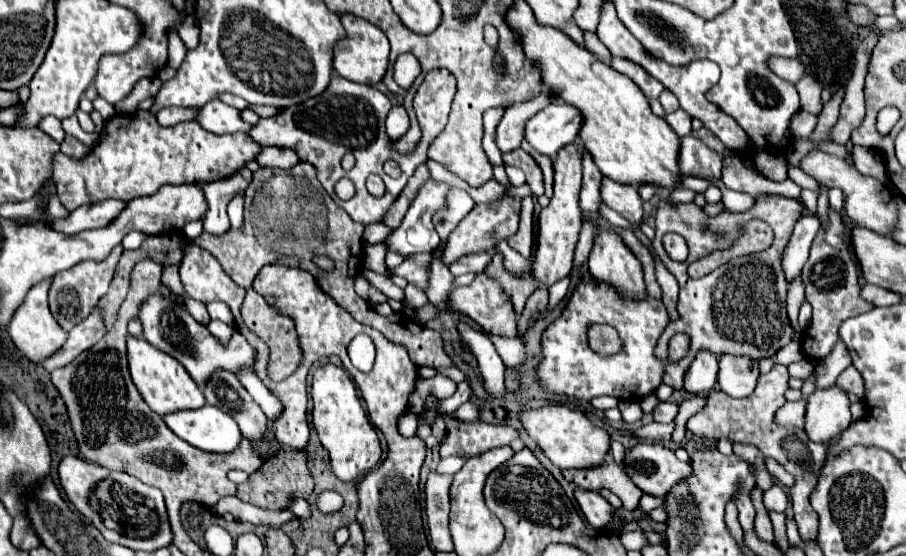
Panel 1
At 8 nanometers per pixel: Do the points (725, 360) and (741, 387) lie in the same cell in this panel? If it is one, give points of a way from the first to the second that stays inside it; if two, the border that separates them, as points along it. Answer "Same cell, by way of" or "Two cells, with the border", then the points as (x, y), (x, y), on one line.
Same cell, by way of (732, 378)

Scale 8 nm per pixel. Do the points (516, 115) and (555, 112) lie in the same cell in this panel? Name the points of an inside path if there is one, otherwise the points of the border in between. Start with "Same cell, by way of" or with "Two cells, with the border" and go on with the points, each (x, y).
Two cells, with the border (523, 138), (527, 118), (533, 117), (540, 109), (545, 109), (550, 103), (556, 101)

